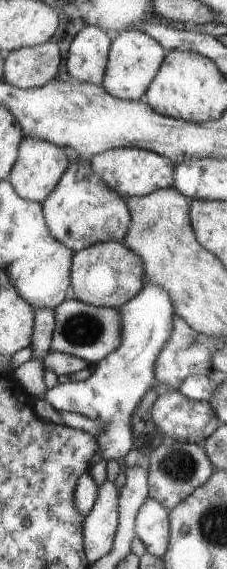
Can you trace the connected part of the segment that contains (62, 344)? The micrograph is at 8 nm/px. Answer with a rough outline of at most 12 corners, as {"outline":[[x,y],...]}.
{"outline":[[73,296],[53,351],[99,364],[123,344],[123,313]]}

